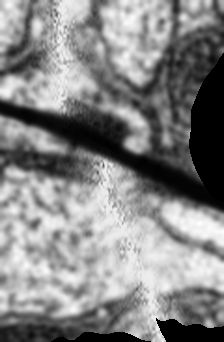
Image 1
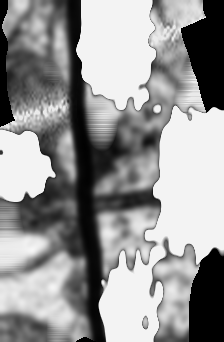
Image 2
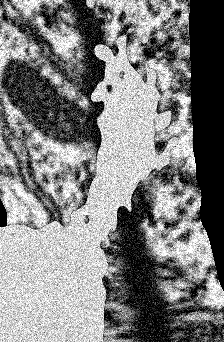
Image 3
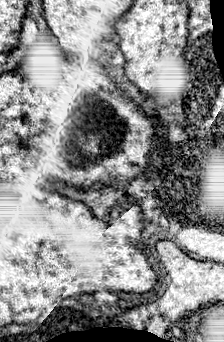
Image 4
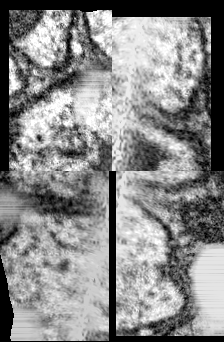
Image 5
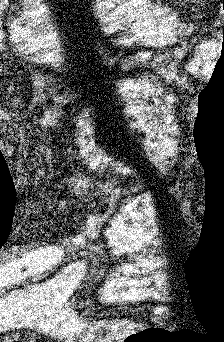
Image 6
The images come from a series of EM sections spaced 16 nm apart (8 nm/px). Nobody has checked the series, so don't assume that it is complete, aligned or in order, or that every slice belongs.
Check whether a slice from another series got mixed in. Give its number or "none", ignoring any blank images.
3

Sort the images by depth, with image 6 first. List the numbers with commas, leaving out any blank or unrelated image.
6, 2, 4, 1, 5

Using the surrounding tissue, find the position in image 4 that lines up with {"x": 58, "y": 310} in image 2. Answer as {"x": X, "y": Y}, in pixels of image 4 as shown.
{"x": 175, "y": 298}

